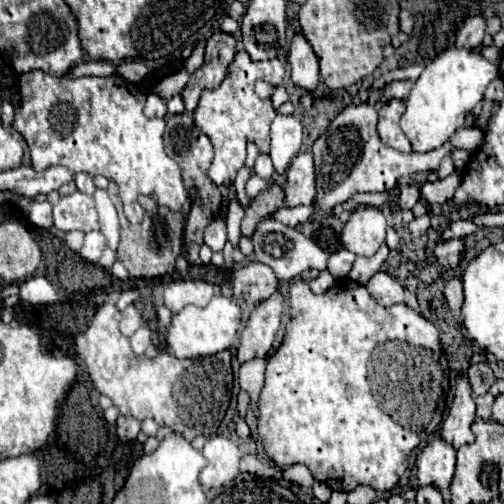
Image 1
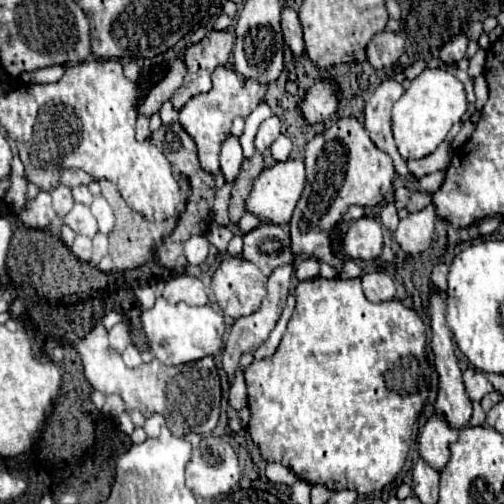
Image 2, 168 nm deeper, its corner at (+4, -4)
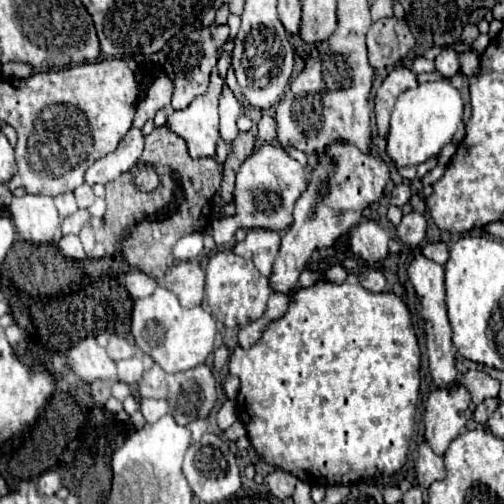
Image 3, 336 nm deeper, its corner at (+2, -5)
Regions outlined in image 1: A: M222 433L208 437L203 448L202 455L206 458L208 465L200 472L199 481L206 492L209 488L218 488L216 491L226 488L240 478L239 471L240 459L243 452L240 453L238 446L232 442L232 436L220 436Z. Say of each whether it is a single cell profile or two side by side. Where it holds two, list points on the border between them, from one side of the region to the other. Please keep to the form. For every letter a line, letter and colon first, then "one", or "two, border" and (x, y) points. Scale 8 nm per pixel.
A: one

